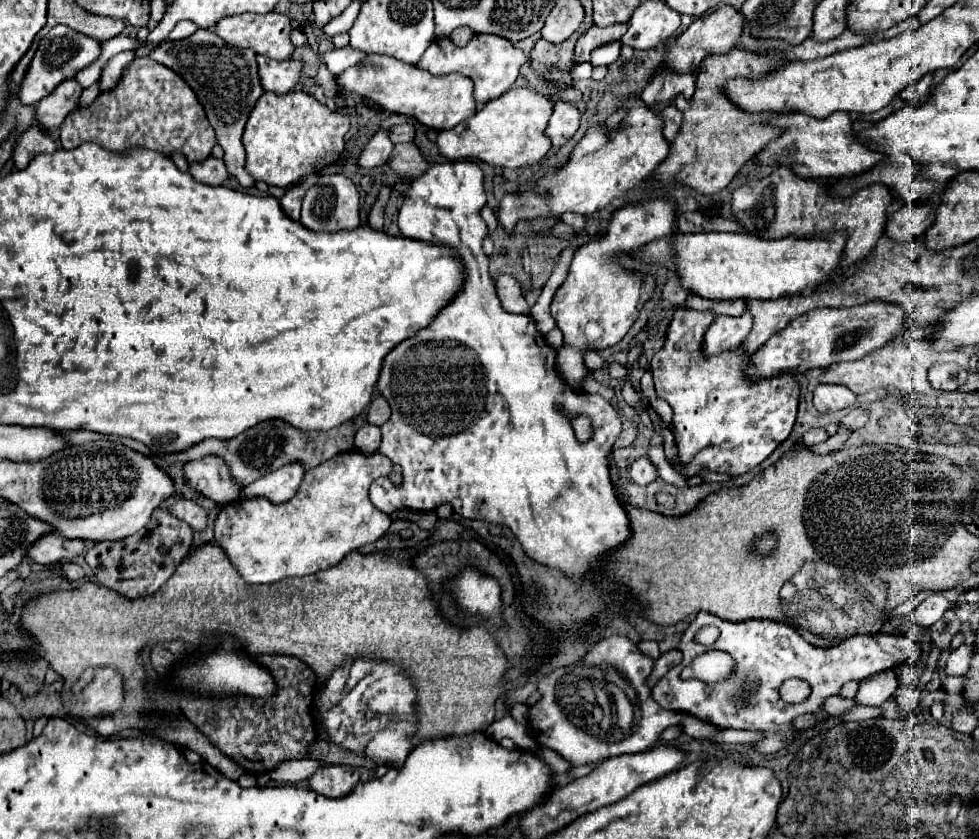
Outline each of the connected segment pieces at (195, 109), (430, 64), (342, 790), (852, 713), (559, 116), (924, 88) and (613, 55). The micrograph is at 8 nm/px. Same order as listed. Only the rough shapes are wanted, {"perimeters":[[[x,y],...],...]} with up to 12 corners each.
{"perimeters":[[[136,57],[60,125],[64,149],[188,163],[216,135],[182,77]],[[496,35],[466,47],[436,39],[416,63],[474,81],[488,103],[516,81],[528,51]],[[326,765],[310,777],[310,789],[344,797],[356,787],[356,767]],[[856,705],[840,721],[864,721],[882,717],[882,707]],[[556,103],[546,135],[554,149],[578,131],[582,113]],[[928,73],[900,94],[910,105],[930,97],[934,77]],[[610,41],[592,51],[592,65],[612,65],[620,57],[622,43]]]}

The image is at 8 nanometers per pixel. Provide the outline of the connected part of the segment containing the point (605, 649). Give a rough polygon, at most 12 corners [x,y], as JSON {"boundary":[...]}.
{"boundary":[[628,637],[540,679],[528,729],[572,767],[656,747],[652,701]]}

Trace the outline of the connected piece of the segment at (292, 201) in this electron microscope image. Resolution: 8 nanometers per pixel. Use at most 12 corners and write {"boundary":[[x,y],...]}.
{"boundary":[[318,175],[302,177],[280,199],[284,213],[300,219],[300,205],[306,189]]}

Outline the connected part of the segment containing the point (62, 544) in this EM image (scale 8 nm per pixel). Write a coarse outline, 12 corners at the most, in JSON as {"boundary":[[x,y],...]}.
{"boundary":[[46,533],[28,549],[40,565],[72,561],[84,541]]}

